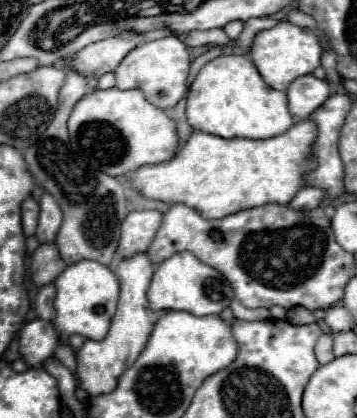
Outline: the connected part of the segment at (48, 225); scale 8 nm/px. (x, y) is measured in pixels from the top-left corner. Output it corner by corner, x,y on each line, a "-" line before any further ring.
44,192
40,198
40,222
38,222
38,242
54,240
58,232
58,224
62,224
62,210
58,208
52,194

